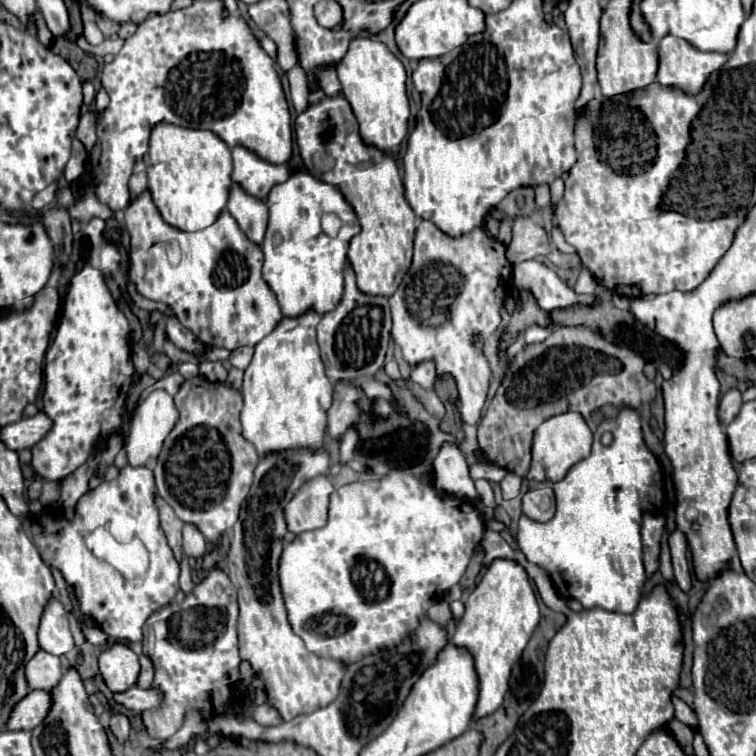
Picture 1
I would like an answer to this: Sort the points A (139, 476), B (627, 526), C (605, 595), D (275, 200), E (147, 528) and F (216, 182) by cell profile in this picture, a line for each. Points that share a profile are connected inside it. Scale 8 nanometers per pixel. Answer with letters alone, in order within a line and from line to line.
A E
B C
D
F

